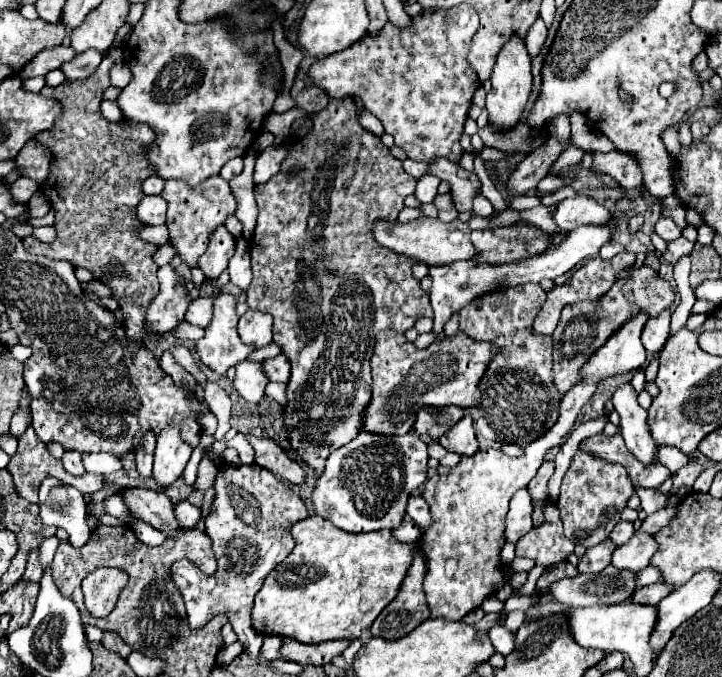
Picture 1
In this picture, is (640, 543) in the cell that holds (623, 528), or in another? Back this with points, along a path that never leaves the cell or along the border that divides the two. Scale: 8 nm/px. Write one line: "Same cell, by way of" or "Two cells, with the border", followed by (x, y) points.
Two cells, with the border (616, 547), (620, 547), (621, 545), (624, 545), (626, 542), (629, 542), (631, 540), (631, 537), (633, 537), (633, 535), (635, 535), (636, 532)

